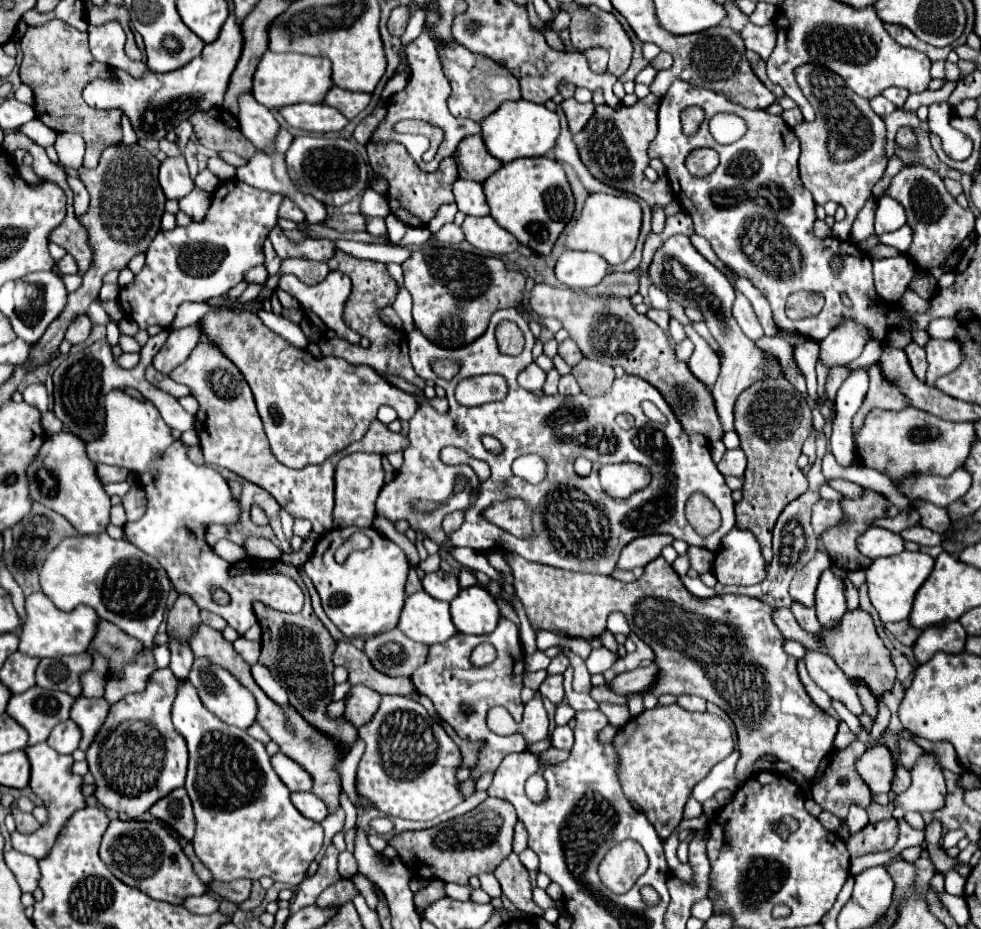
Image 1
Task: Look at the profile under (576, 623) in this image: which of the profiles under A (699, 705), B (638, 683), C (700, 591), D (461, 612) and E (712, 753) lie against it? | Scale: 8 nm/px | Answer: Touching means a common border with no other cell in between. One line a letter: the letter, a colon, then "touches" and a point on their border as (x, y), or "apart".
A: touches (693, 694)
B: touches (656, 676)
C: touches (692, 593)
D: apart
E: touches (734, 737)

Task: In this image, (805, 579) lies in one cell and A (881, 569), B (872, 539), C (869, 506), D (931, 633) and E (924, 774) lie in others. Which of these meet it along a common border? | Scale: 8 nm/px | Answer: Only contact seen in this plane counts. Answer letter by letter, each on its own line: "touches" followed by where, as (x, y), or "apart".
A: apart
B: apart
C: touches (829, 556)
D: apart
E: apart

